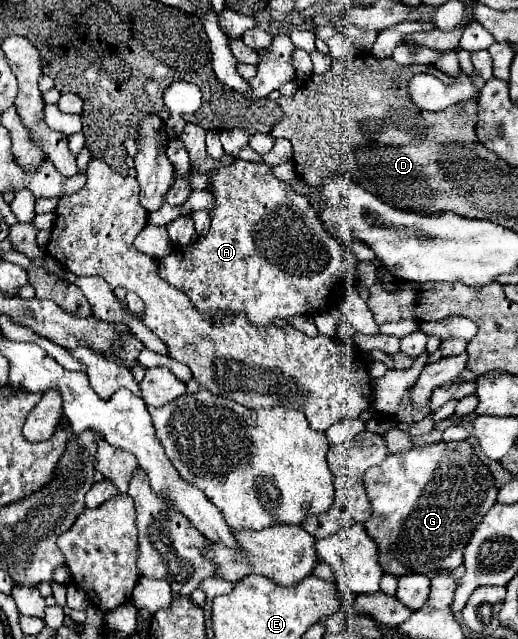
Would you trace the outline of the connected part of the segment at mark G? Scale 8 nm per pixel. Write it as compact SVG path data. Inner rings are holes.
M466 440L434 442L390 454L380 466L368 468L364 486L372 502L372 516L364 526L382 548L382 570L394 576L458 568L474 528L498 496L494 476Z

